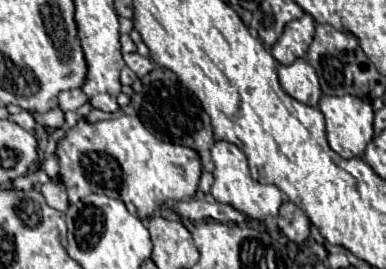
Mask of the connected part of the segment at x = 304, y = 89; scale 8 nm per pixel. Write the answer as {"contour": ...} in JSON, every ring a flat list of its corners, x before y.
{"contour":[[296,58,292,64,278,66,280,86,298,102,308,106,318,106,320,102,320,84,312,66,304,58]]}

